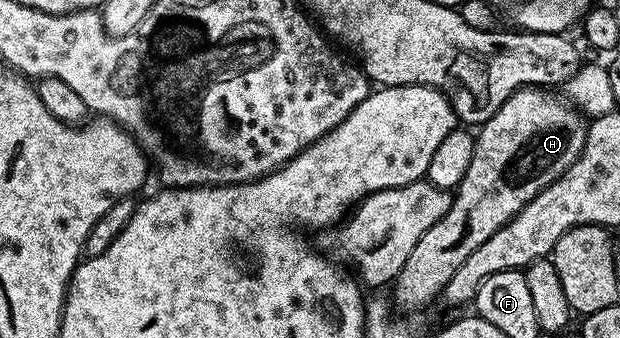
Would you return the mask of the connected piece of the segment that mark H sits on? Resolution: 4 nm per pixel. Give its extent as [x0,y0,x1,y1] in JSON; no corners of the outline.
[392,86,588,312]

